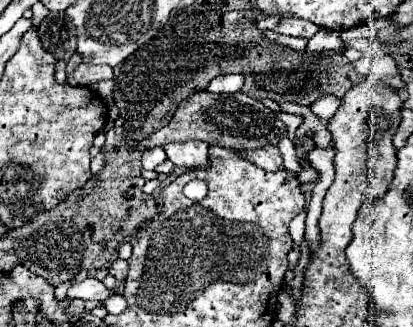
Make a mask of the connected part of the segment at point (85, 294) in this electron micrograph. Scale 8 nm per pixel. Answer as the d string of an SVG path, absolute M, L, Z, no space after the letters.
M88 276L86 280L82 280L82 282L78 282L78 284L74 284L70 290L68 290L68 298L82 298L82 300L100 300L100 302L104 302L106 298L110 298L110 296L114 296L116 294L116 290L112 288L106 288L104 286L104 282L100 282L100 280L96 280L96 278L92 278L92 276Z

